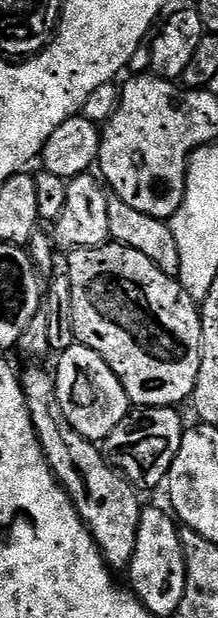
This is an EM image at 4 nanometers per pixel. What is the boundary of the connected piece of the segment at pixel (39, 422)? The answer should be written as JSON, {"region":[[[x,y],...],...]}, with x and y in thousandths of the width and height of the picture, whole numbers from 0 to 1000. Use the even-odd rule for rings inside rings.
{"region":[[[138,589],[110,599],[96,597],[92,610],[110,641],[124,644],[128,668],[216,751],[271,782],[307,791],[500,914],[541,922],[550,917],[583,917],[619,893],[651,827],[628,791],[514,757],[482,744],[472,730],[427,714],[362,706],[298,709],[280,675],[220,665],[220,660],[271,655],[257,607],[229,595]]]}

